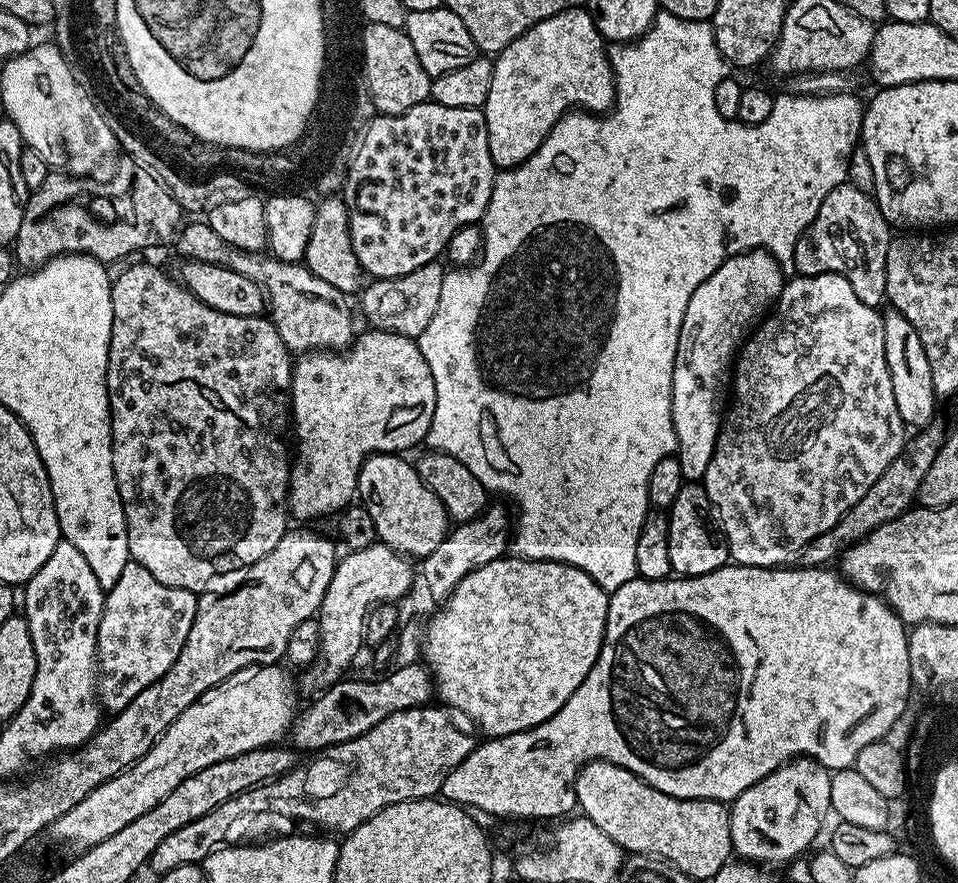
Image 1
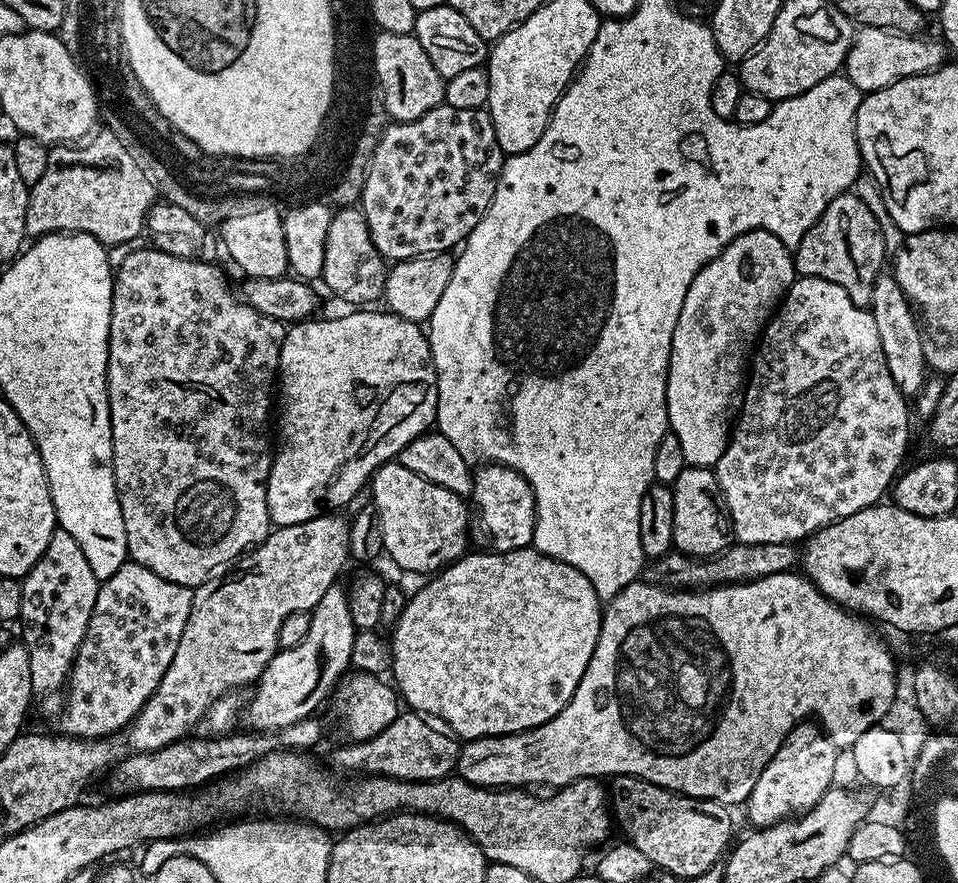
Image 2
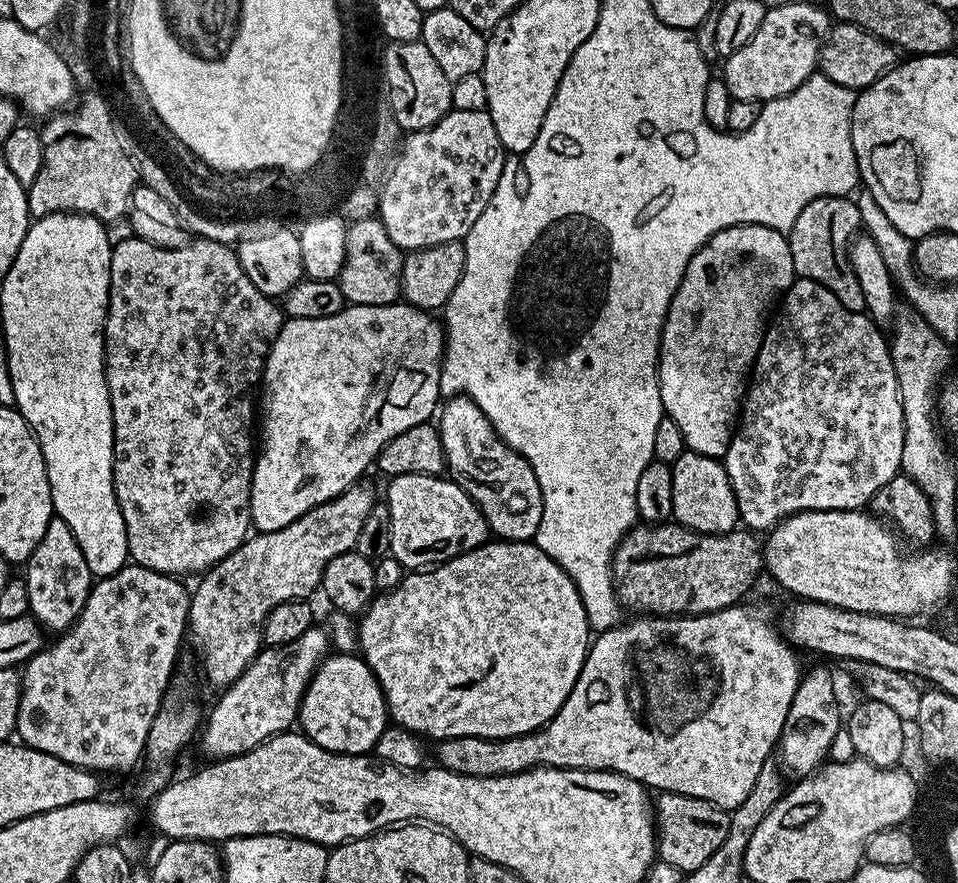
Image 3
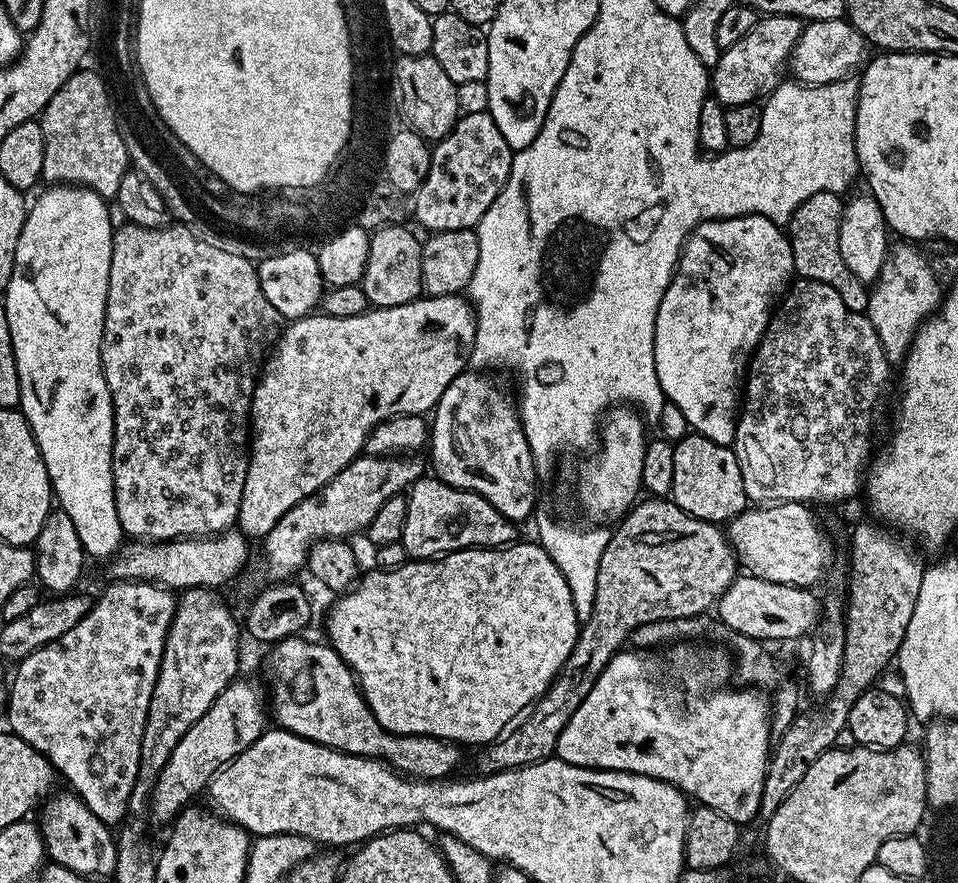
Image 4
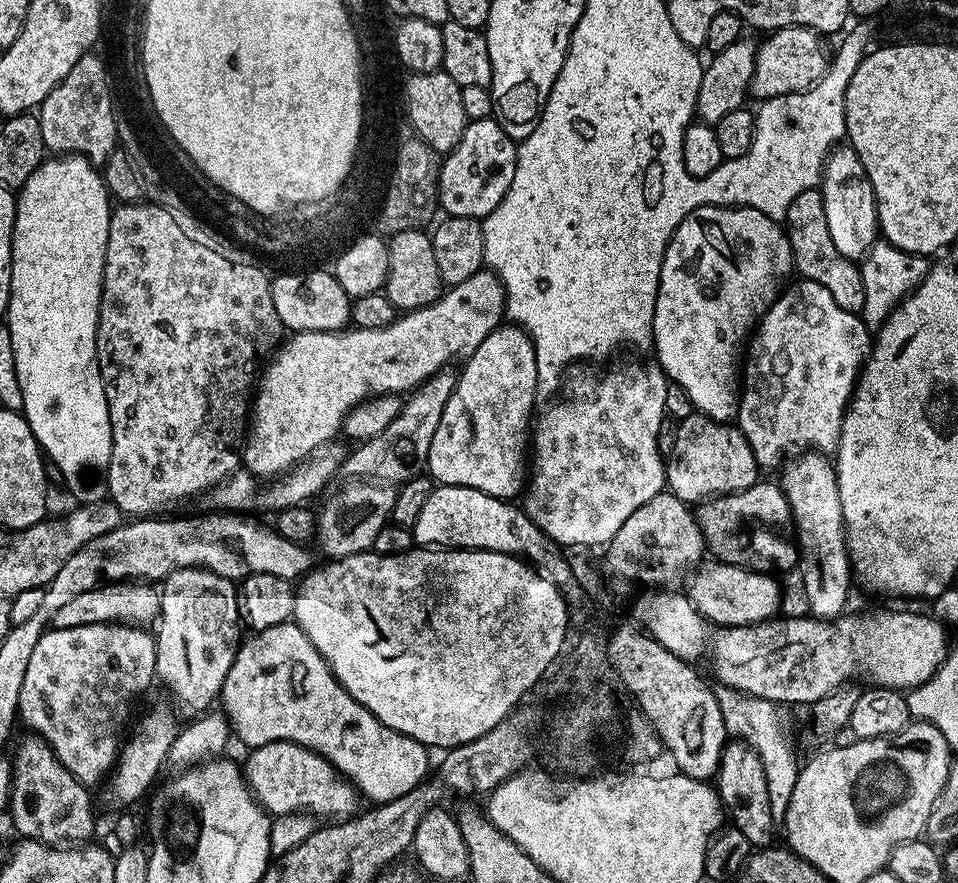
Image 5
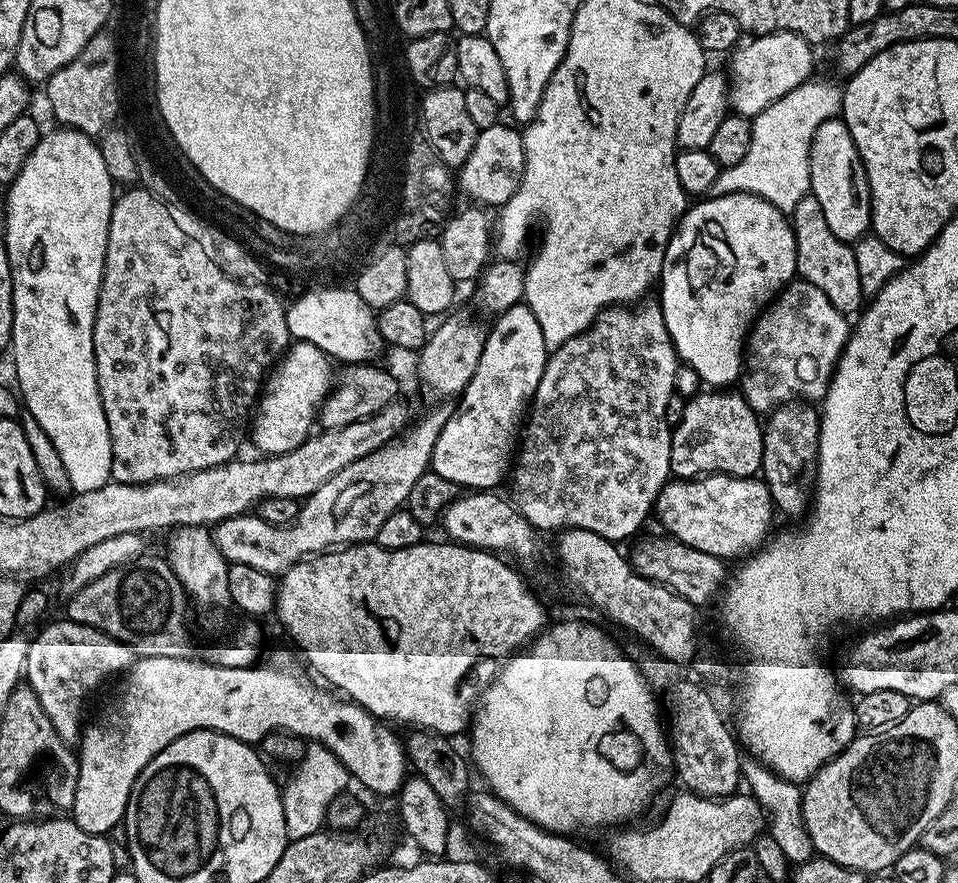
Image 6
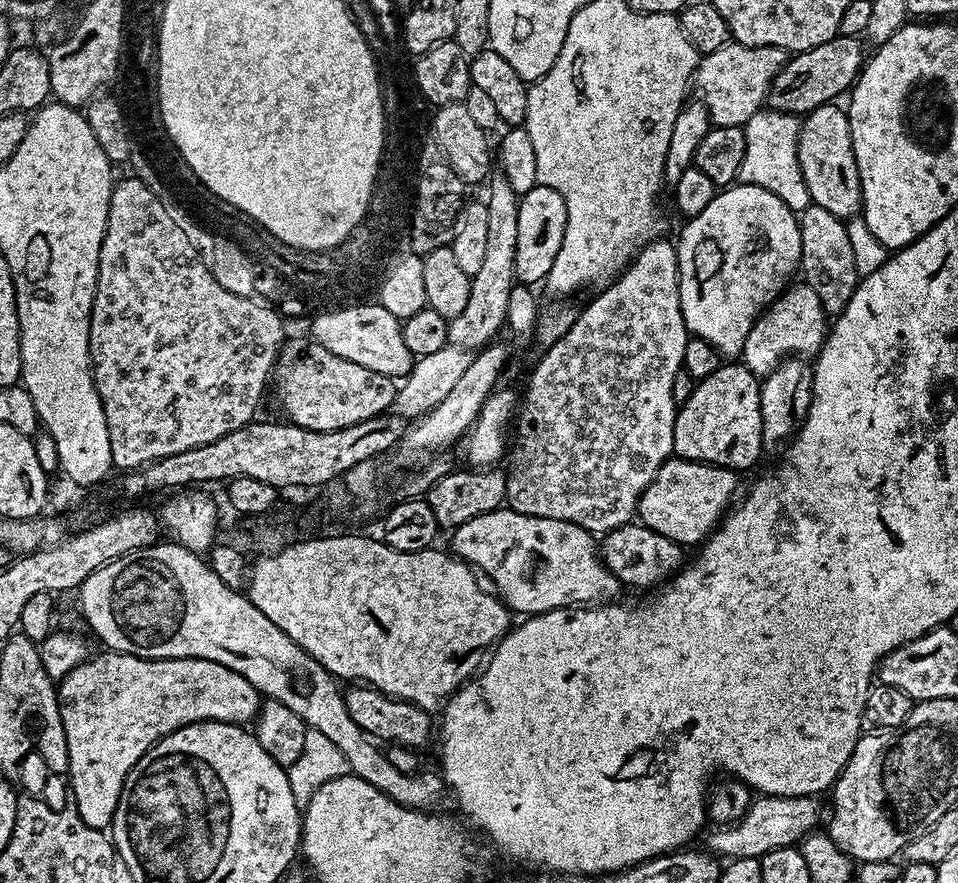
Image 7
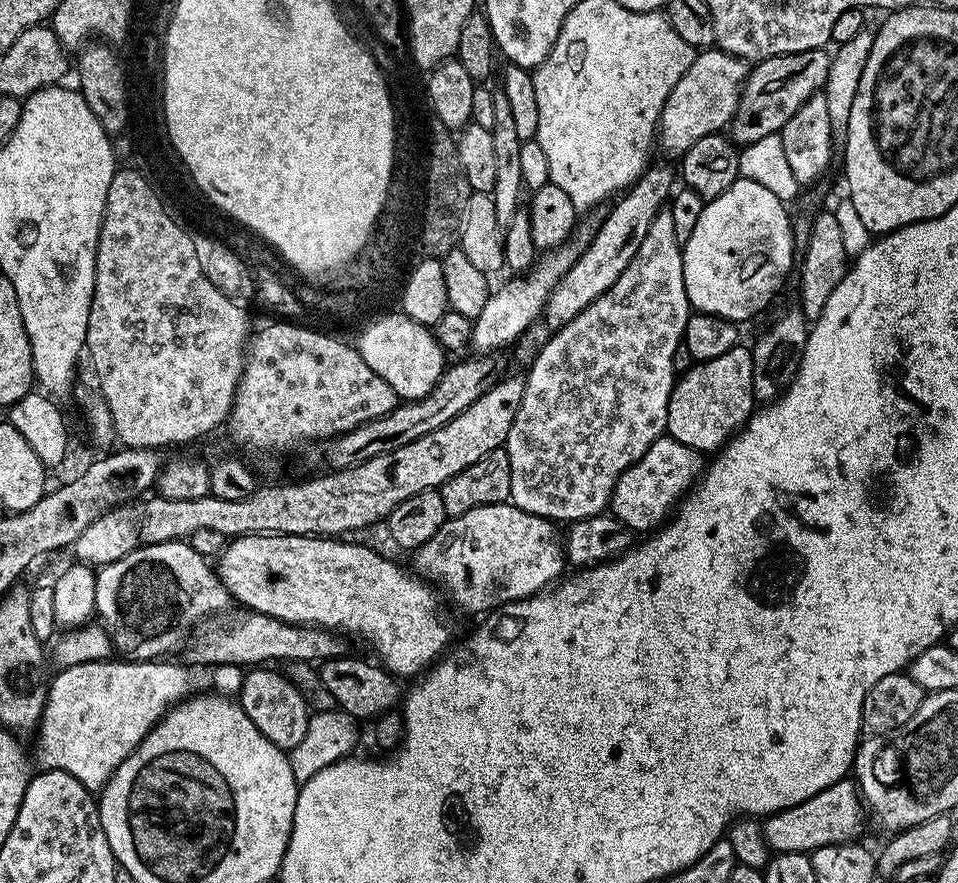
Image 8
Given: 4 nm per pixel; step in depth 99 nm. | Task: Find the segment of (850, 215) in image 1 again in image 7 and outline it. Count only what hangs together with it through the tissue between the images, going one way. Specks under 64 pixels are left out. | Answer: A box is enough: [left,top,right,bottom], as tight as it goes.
[798,203,858,318]

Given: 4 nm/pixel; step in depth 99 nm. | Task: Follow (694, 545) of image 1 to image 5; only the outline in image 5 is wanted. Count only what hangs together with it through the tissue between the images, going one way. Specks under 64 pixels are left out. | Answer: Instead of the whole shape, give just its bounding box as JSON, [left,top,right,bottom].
[666,414,762,506]

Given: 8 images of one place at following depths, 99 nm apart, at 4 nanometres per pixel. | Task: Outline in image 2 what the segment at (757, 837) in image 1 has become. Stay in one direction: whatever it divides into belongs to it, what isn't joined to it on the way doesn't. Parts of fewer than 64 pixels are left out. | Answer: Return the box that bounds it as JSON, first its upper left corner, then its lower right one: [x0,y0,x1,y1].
[746,722,838,829]

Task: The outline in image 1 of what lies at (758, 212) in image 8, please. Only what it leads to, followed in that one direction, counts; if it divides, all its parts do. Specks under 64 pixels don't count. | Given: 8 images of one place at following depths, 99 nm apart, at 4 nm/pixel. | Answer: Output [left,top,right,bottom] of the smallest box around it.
[672,250,786,481]

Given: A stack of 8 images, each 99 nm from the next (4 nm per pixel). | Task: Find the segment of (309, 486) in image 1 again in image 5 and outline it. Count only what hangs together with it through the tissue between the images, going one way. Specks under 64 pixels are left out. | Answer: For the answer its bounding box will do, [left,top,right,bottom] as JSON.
[242,270,506,478]

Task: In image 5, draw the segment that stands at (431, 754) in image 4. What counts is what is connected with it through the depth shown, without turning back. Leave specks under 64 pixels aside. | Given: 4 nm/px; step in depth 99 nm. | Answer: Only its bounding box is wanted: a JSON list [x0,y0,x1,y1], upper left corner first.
[218,622,429,805]

